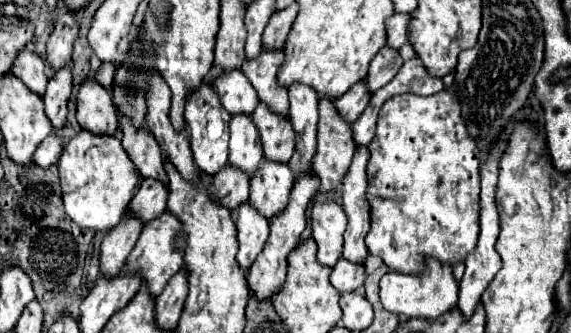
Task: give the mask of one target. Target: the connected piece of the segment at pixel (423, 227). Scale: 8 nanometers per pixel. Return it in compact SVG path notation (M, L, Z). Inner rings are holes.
M438 92L432 94L428 98L424 96L416 96L416 94L402 94L402 96L394 96L390 98L382 108L380 108L380 118L378 118L378 130L374 140L368 144L370 150L370 160L368 160L368 200L370 200L370 220L372 220L372 228L366 236L366 246L370 250L370 254L380 256L384 260L384 264L390 270L402 272L402 274L422 274L426 268L426 258L432 256L444 264L456 264L456 262L464 262L466 254L476 250L478 244L478 166L480 166L480 152L474 144L474 140L468 136L468 130L464 126L464 120L460 116L460 108L458 108L458 100L454 98L452 92Z

